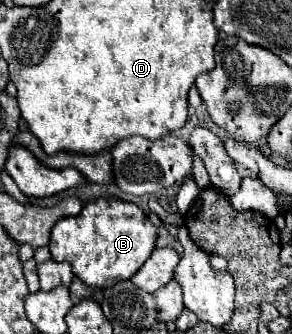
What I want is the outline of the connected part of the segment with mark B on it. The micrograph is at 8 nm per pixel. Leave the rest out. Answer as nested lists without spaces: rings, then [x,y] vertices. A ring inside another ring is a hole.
[[[101,197],[87,203],[79,215],[57,221],[51,231],[51,257],[55,261],[69,261],[73,273],[89,287],[111,287],[119,281],[131,279],[147,257],[153,253],[157,241],[157,227],[147,219],[145,211],[135,203],[117,197]]]

